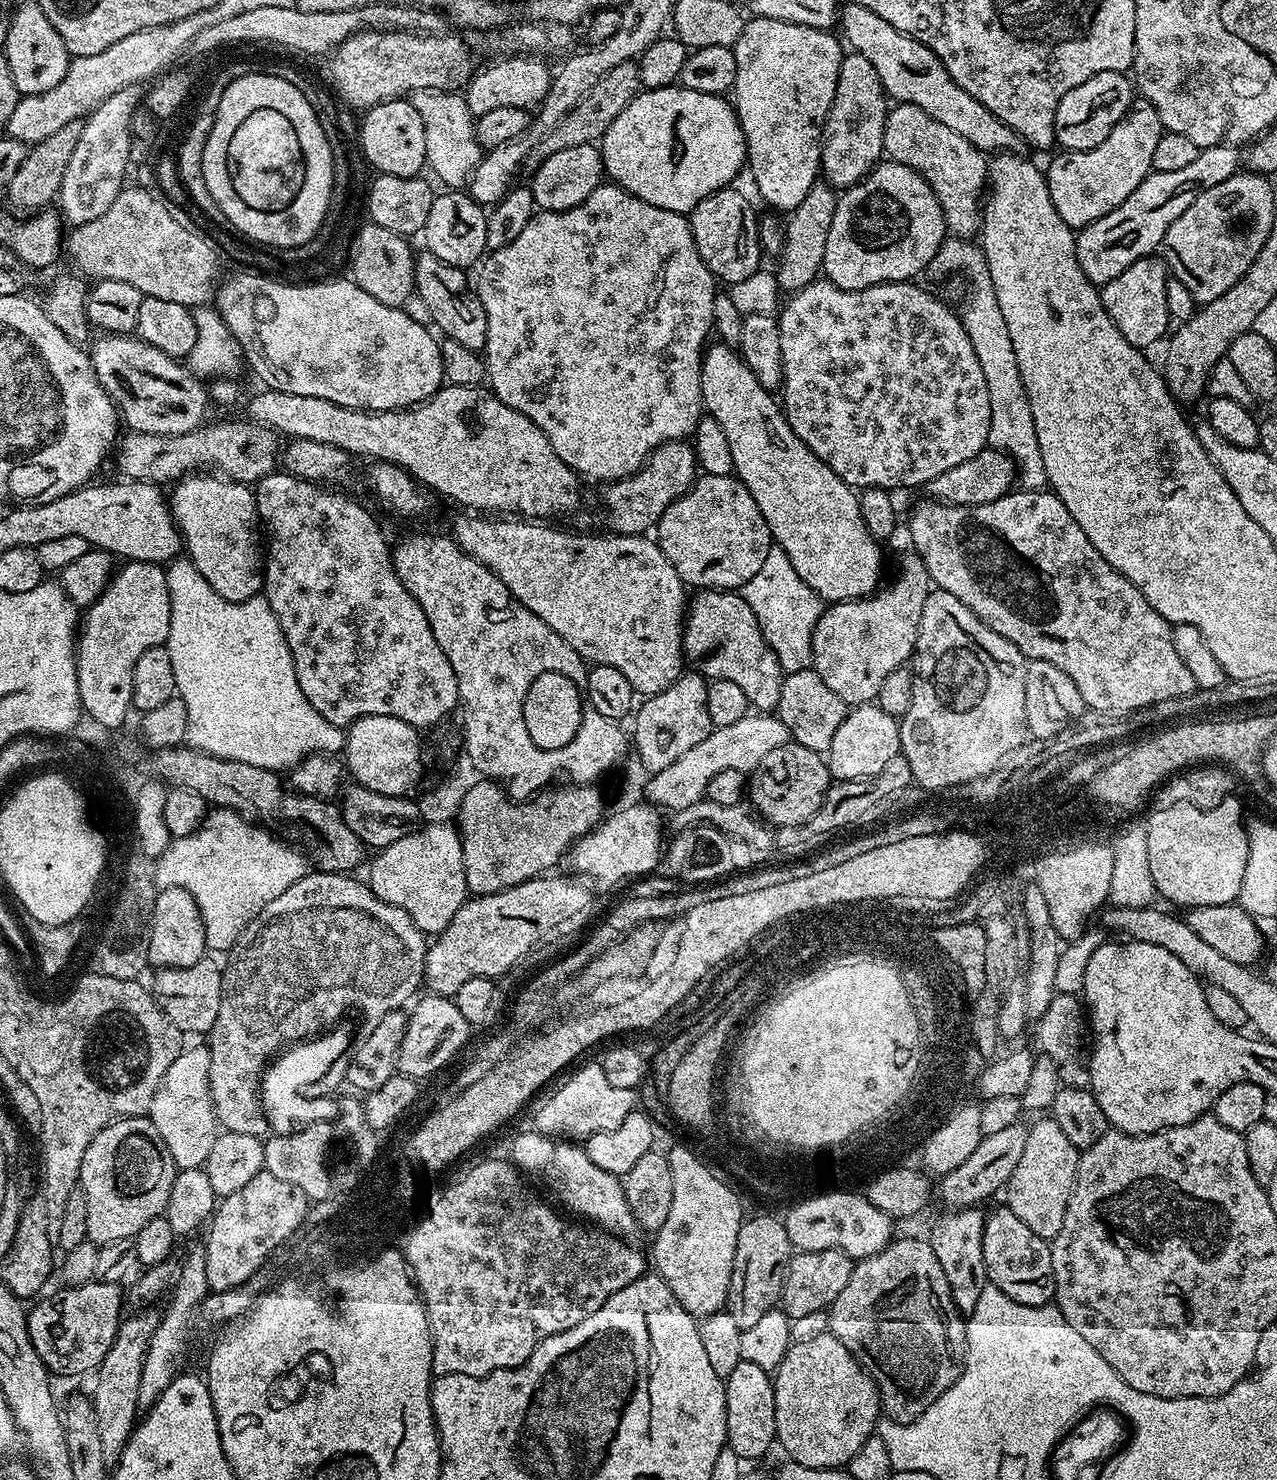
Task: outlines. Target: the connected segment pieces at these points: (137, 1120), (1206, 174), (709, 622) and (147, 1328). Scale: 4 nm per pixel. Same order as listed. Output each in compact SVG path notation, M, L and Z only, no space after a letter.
M147 1115L126 1116L108 1124L86 1146L79 1187L86 1194L88 1239L97 1246L132 1240L146 1222L163 1216L178 1171L170 1150L163 1146L162 1134L154 1130Z
M1219 144L1213 148L1201 148L1199 158L1182 170L1174 170L1170 174L1149 172L1146 179L1136 187L1134 194L1126 198L1126 202L1075 233L1076 257L1088 281L1103 286L1118 278L1118 274L1122 274L1126 266L1138 262L1138 258L1153 255L1163 245L1166 230L1170 230L1174 218L1180 217L1186 206L1198 198L1198 194L1236 175L1241 164L1242 152L1239 147Z
M700 590L695 595L687 605L684 622L684 655L691 667L708 680L735 682L746 693L749 705L757 713L771 713L778 706L778 698L782 698L782 682L786 673L766 642L762 626L758 626L758 618L754 618L754 610L750 610L743 595L732 590Z
M140 1312L137 1316L121 1319L120 1328L116 1331L110 1350L106 1350L106 1358L102 1358L100 1367L95 1373L96 1389L90 1392L94 1414L98 1418L98 1434L102 1438L104 1457L109 1462L120 1458L132 1430L138 1423L138 1388L142 1375L142 1366L146 1358L146 1350L154 1330L158 1330L161 1313Z

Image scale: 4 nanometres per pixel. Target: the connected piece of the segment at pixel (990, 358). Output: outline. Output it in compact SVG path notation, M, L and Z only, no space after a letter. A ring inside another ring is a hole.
M968 238L945 239L938 254L934 254L928 263L927 271L936 276L952 276L961 272L972 283L972 293L964 304L962 319L966 334L970 334L970 346L974 346L974 354L978 354L978 366L982 366L982 374L986 374L986 390L990 390L988 447L997 448L1015 460L1019 483L1025 489L1040 490L1048 484L1048 479L1042 466L1038 434L1034 430L1034 414L1018 370L1014 342L1010 342L1010 330L1006 330L1006 318L1002 318L1002 309L998 307L998 298L994 294L994 282L984 260L983 247L972 243L976 242Z

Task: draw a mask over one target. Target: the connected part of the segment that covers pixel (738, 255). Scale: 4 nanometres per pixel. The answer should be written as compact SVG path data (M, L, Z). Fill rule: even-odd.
M736 186L720 188L714 194L702 198L702 202L698 202L698 206L690 213L690 223L694 234L694 246L698 246L702 262L706 262L717 281L724 283L725 280L725 285L730 286L734 282L742 282L742 278L750 278L750 274L761 271L760 220L752 209L751 202L736 189Z

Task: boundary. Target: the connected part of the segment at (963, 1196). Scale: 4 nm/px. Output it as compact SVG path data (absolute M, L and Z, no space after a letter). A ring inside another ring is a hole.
M1017 1122L1006 1126L1006 1130L1001 1130L999 1134L981 1136L978 1146L974 1146L974 1154L962 1162L954 1170L943 1173L941 1184L938 1184L938 1196L948 1203L949 1209L968 1208L981 1205L996 1191L1003 1189L1008 1183L1008 1179L1014 1174L1018 1167L1018 1162L1022 1159L1022 1150L1026 1150L1026 1138L1028 1128L1023 1123Z

